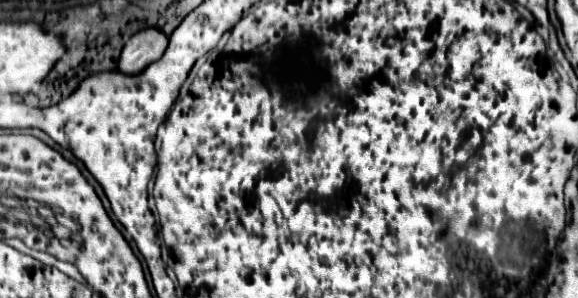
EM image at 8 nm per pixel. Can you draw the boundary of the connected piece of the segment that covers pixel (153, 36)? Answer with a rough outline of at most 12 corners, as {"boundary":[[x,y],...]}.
{"boundary":[[138,31],[124,45],[118,71],[138,75],[158,61],[168,37]]}

